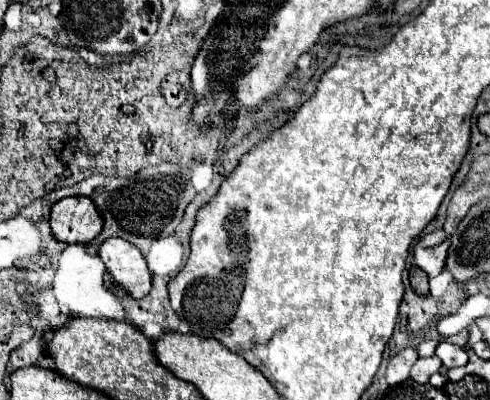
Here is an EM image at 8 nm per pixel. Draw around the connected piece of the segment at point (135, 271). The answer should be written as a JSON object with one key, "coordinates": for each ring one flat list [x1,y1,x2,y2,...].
{"coordinates":[[110,238,100,246,98,256,106,264,118,286,122,286,134,298,148,294,152,286,152,274,138,246,132,246,122,238]]}

